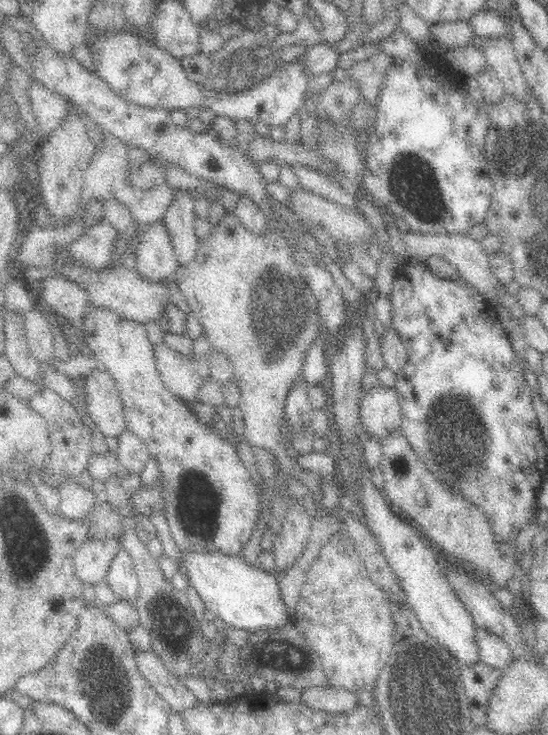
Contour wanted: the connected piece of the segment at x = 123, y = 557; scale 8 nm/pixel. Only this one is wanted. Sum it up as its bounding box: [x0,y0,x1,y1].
[104,546,139,601]

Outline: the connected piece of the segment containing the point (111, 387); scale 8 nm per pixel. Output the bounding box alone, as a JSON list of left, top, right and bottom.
[85,367,127,438]

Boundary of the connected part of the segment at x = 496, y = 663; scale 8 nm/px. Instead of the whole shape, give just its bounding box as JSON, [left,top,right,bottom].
[474,626,513,670]

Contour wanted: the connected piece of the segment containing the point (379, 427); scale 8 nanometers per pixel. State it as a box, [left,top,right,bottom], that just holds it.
[362,383,401,440]

